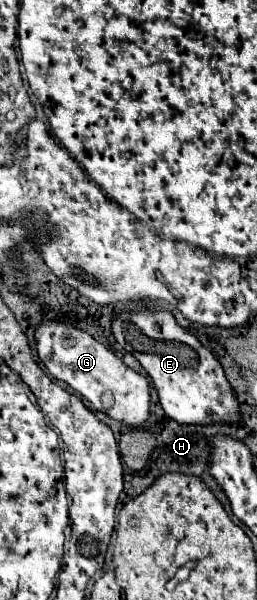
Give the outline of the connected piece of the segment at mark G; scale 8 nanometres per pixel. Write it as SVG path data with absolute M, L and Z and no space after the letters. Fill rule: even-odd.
M43 322L35 332L37 352L45 368L57 380L67 382L77 394L87 398L95 412L107 414L111 420L117 420L125 426L139 428L149 420L151 392L145 376L127 368L109 348L99 344L87 332L61 324L61 322ZM107 392L107 406L103 406L101 396Z

